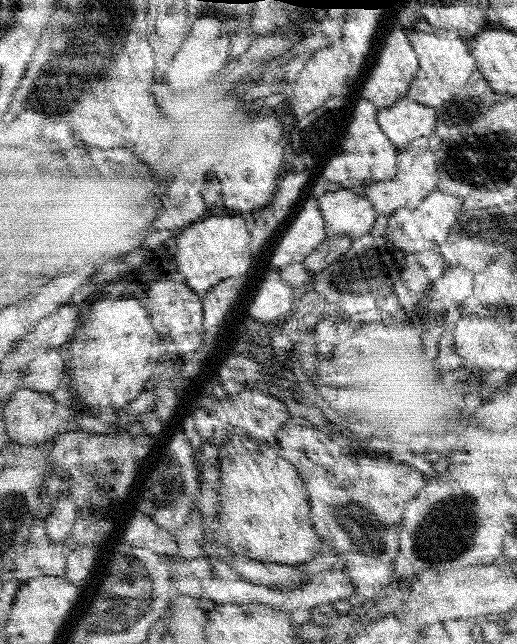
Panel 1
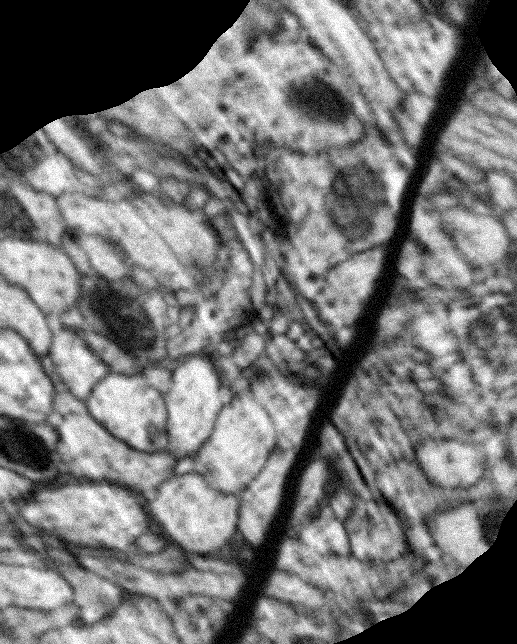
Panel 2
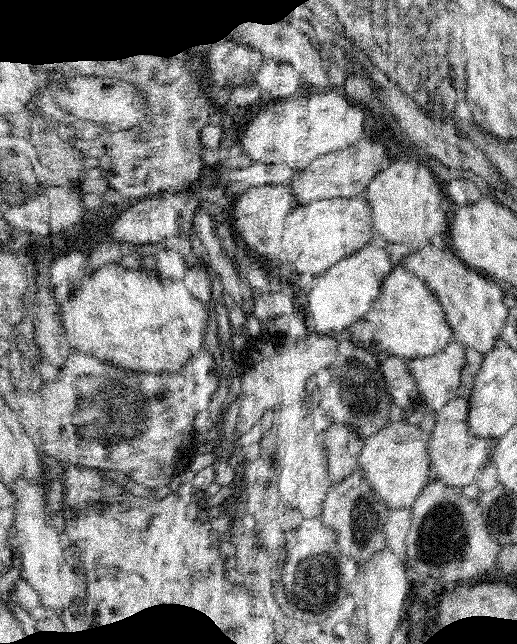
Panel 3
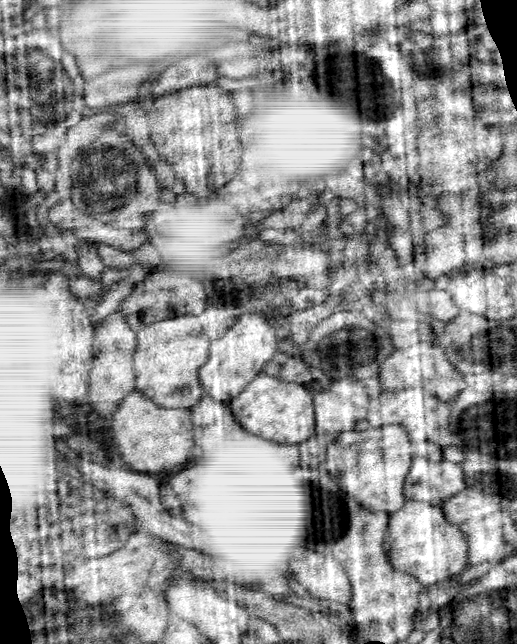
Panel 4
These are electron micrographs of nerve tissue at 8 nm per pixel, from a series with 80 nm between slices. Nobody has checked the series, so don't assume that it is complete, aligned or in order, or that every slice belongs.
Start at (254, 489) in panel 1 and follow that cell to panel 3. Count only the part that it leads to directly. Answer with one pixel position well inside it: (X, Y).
(137, 322)

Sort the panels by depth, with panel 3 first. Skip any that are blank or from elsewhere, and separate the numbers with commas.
3, 2, 1, 4

